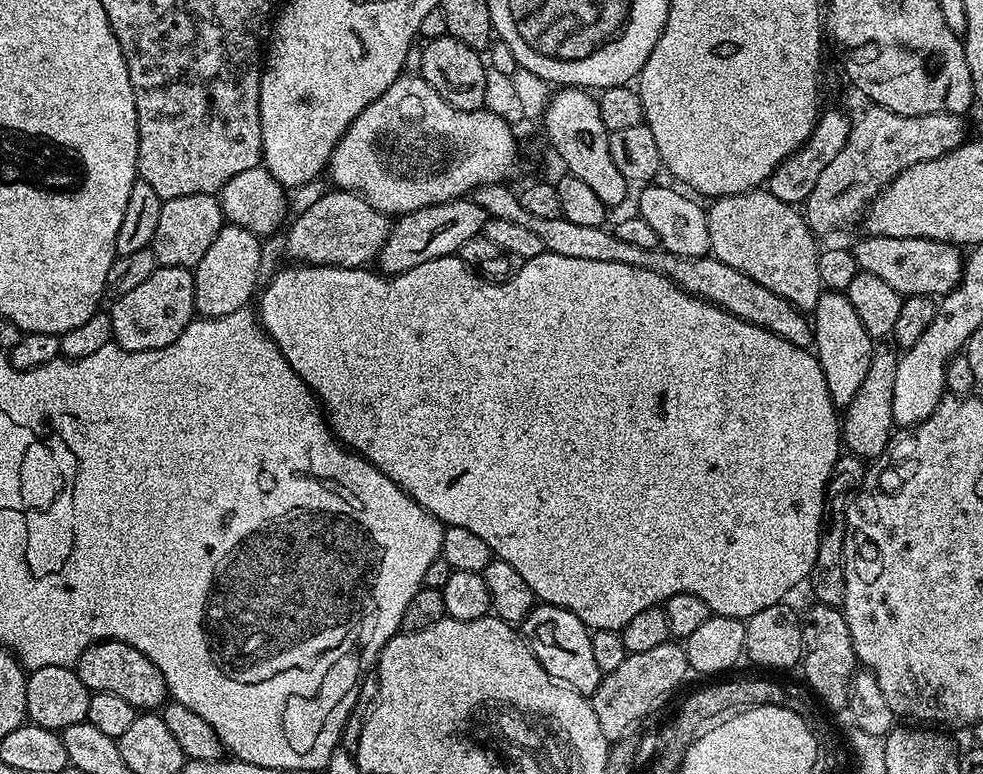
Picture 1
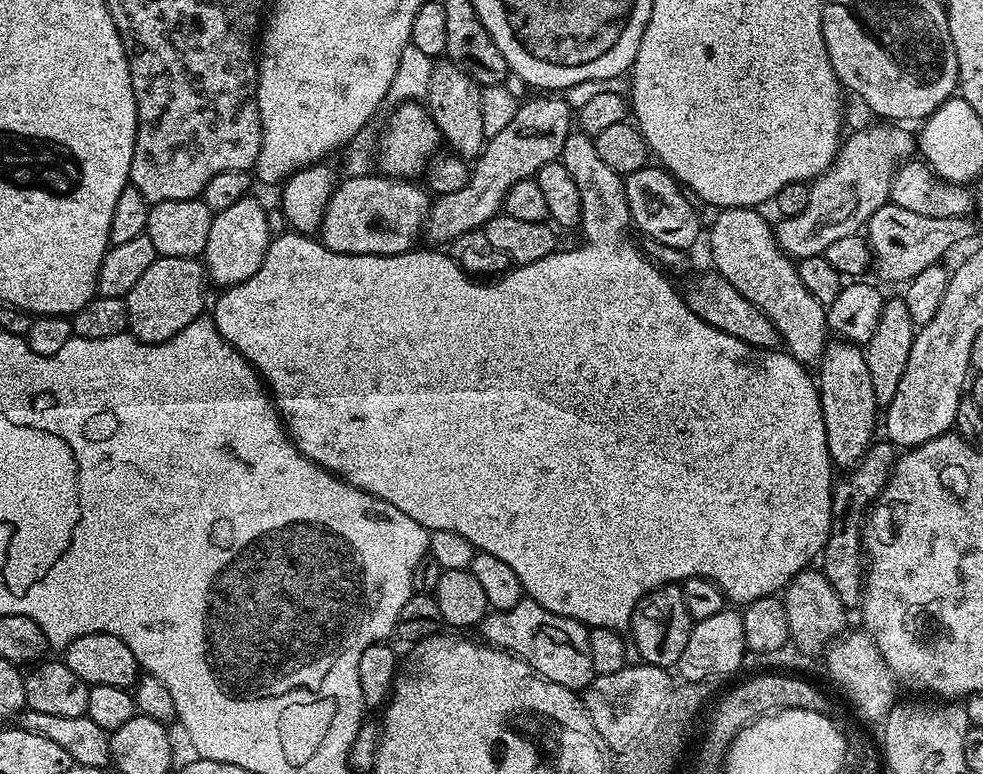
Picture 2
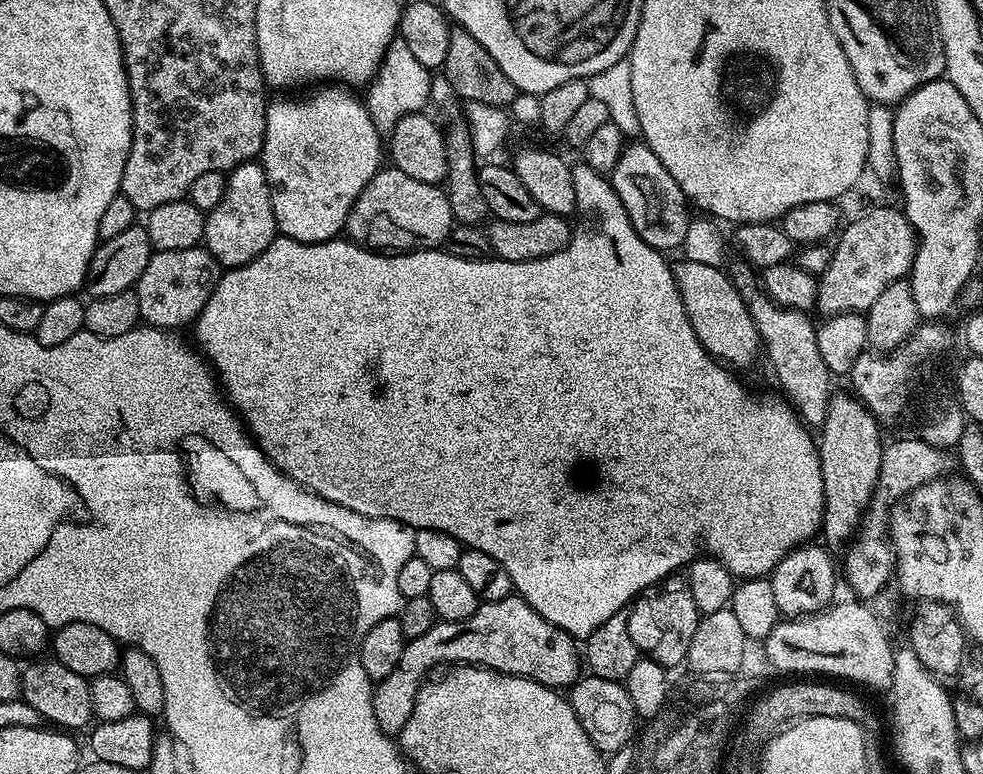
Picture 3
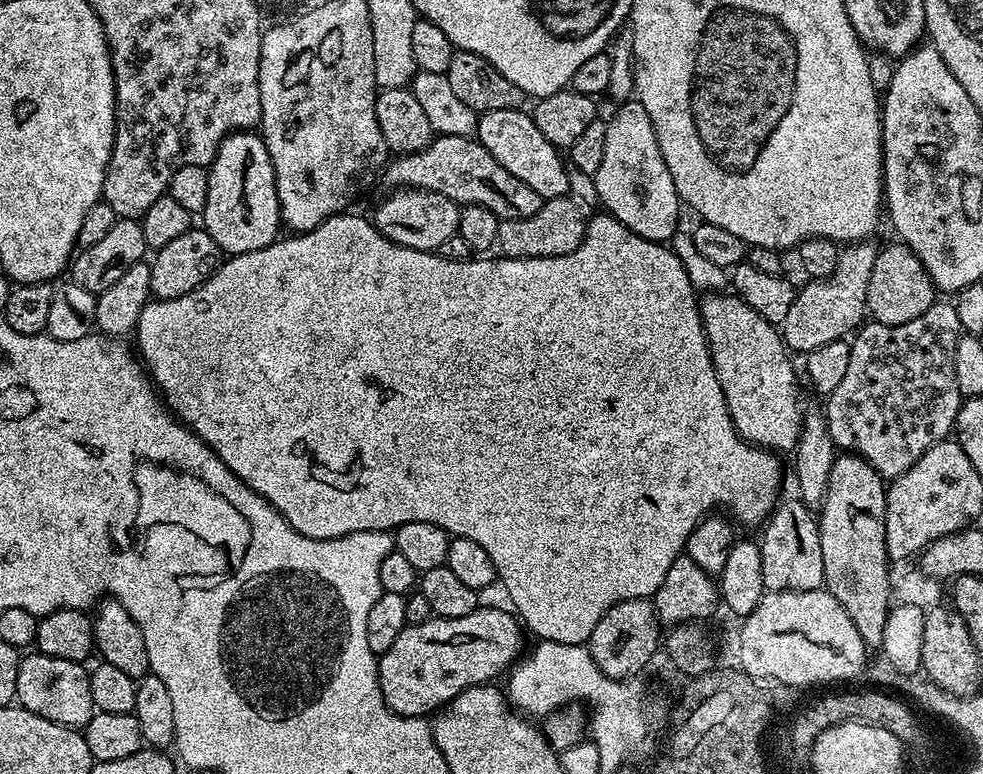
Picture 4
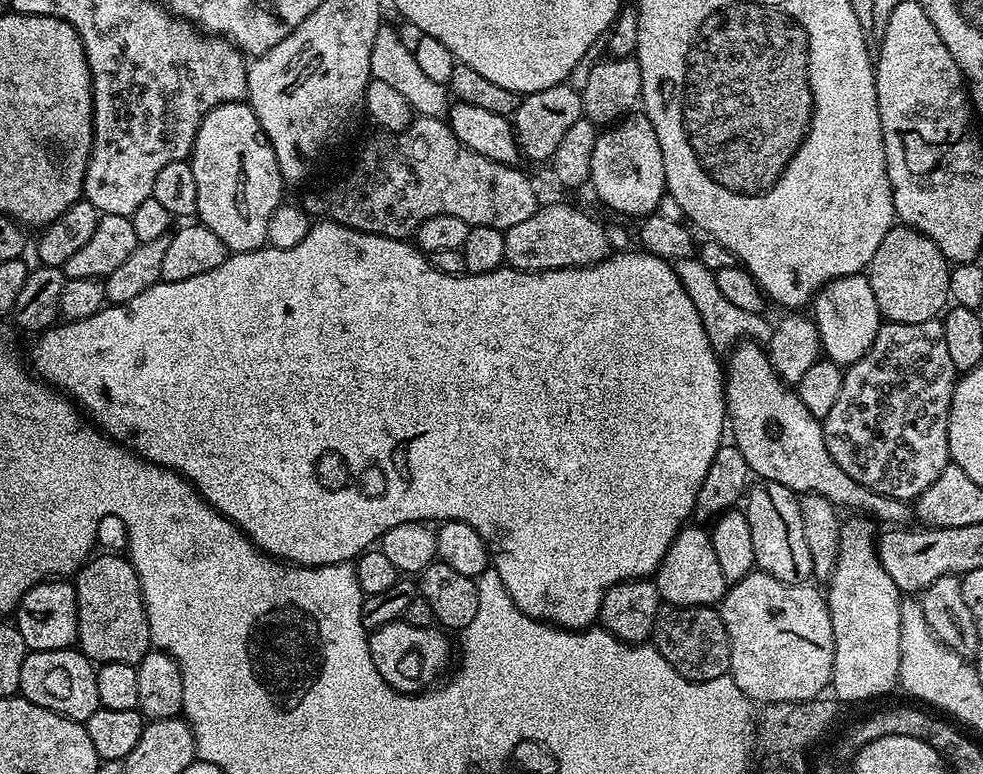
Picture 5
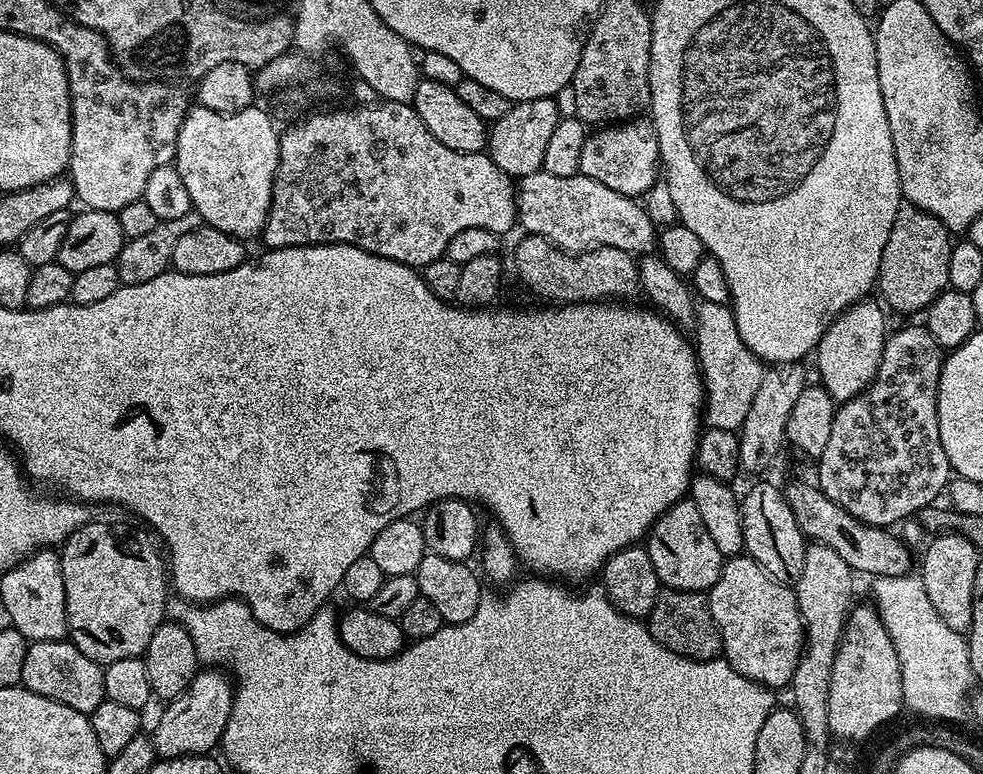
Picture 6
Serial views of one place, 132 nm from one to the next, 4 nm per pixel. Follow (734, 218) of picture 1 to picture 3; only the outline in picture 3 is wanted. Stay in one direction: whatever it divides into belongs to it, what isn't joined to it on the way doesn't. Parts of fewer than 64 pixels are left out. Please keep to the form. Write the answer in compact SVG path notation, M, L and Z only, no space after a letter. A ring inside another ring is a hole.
M747 262L739 263L730 268L732 282L746 302L750 318L754 318L763 351L766 356L768 352L768 360L784 387L783 395L809 429L819 429L826 422L828 403L834 395L834 377L826 362L822 362L822 354L818 354L817 325L814 320L812 324L813 317L809 313L797 312L795 308L786 308L783 304L776 303L758 283L753 266Z

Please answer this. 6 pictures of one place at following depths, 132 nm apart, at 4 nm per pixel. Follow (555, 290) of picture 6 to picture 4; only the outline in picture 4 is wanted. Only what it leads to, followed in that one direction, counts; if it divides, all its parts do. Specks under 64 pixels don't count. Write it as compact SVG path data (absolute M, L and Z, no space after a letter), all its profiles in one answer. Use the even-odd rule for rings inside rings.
M568 196L545 200L542 210L530 218L502 220L498 226L496 248L501 257L510 260L526 258L554 258L578 250L584 240L586 216L581 205ZM581 212L581 213L580 213Z

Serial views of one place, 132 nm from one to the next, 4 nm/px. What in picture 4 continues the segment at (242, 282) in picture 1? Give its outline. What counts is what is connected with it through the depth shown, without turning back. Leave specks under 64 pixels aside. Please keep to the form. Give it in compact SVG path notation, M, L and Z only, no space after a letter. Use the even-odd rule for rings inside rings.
M252 130L233 132L220 143L218 154L208 168L208 197L202 219L204 231L214 238L221 253L228 256L262 250L281 235L282 221L274 166L270 162L263 135Z

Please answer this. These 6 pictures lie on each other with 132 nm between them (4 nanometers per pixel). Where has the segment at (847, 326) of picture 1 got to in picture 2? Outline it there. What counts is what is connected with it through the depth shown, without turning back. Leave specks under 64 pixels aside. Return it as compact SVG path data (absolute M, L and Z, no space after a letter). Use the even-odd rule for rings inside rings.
M847 342L829 343L818 361L819 368L818 387L828 452L832 455L832 463L837 469L848 470L868 453L874 443L872 435L876 432L876 422L878 426L874 382L870 382L870 370L866 366L863 347Z

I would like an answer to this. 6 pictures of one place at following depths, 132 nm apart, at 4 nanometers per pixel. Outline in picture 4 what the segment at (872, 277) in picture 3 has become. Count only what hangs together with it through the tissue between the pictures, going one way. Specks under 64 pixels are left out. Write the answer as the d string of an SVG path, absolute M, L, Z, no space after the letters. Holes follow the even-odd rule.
M852 242L845 248L848 249L840 252L831 274L799 285L786 318L778 326L785 348L793 353L806 354L810 350L818 350L818 346L826 346L826 342L843 340L855 333L865 319L868 310L866 290L870 286L870 270L874 270L878 248L872 242Z

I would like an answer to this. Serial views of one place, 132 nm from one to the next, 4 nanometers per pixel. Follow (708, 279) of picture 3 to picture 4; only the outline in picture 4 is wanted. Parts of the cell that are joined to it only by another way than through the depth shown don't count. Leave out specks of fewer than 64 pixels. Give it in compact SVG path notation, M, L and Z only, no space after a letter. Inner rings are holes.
M713 291L699 301L700 321L736 433L757 448L791 453L800 438L802 411L796 368L788 361L790 352L784 346L784 337L777 325L768 324L762 314L750 310L740 296L724 295L723 291Z

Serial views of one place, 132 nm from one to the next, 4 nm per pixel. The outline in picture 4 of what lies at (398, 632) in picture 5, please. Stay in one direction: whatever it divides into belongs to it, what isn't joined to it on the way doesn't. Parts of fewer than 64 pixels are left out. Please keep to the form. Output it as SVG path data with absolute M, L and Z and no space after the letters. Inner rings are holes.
M477 606L470 614L466 614L466 618L433 618L421 624L405 626L402 634L398 634L398 638L390 645L390 650L378 656L380 689L391 712L397 712L399 716L428 718L439 713L453 698L462 694L462 690L472 688L475 684L495 681L495 676L503 677L521 659L526 637L519 619L505 608Z

